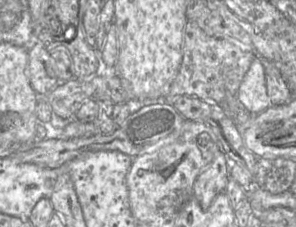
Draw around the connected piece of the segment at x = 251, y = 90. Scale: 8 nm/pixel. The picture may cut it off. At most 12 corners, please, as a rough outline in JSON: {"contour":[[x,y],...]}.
{"contour":[[253,59],[235,96],[252,115],[272,105]]}

